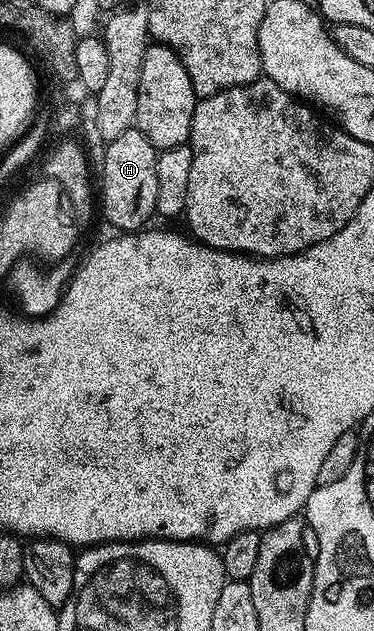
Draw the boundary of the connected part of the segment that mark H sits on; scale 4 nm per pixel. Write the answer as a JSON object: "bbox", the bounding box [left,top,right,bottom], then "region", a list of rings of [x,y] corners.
{"bbox":[99,128,158,231],"region":[[[131,128],[127,131],[123,131],[123,135],[119,135],[115,140],[108,142],[104,146],[105,148],[105,162],[101,165],[101,191],[99,187],[99,209],[103,214],[104,220],[110,221],[118,231],[137,231],[142,227],[150,224],[149,216],[152,218],[157,211],[157,180],[155,179],[155,163],[157,162],[158,150],[147,139],[147,135],[143,135],[137,128]]]}

